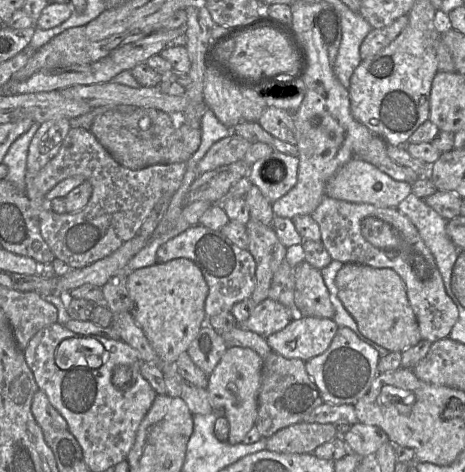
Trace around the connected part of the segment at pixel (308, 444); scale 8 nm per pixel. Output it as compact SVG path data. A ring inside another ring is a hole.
M300 422L283 428L266 439L266 450L277 453L313 453L315 449L338 435L334 423Z

